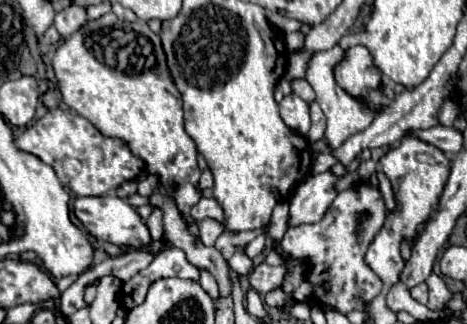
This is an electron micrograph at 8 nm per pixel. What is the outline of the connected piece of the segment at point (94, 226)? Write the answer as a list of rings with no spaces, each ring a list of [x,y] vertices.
[[[85,196],[85,198],[77,198],[75,200],[75,216],[83,222],[85,230],[95,236],[97,240],[105,240],[111,244],[117,244],[121,248],[147,248],[153,240],[149,234],[149,228],[145,226],[145,222],[141,220],[141,216],[137,214],[137,210],[133,206],[129,206],[125,200],[117,198],[117,196]]]

